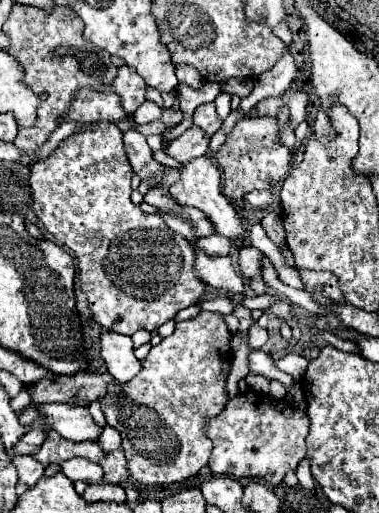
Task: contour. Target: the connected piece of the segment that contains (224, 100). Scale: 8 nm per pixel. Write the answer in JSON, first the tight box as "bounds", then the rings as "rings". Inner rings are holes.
{"bounds":[214,92,231,120],"rings":[[[220,92],[214,100],[216,111],[222,120],[225,120],[231,112],[231,95]]]}

